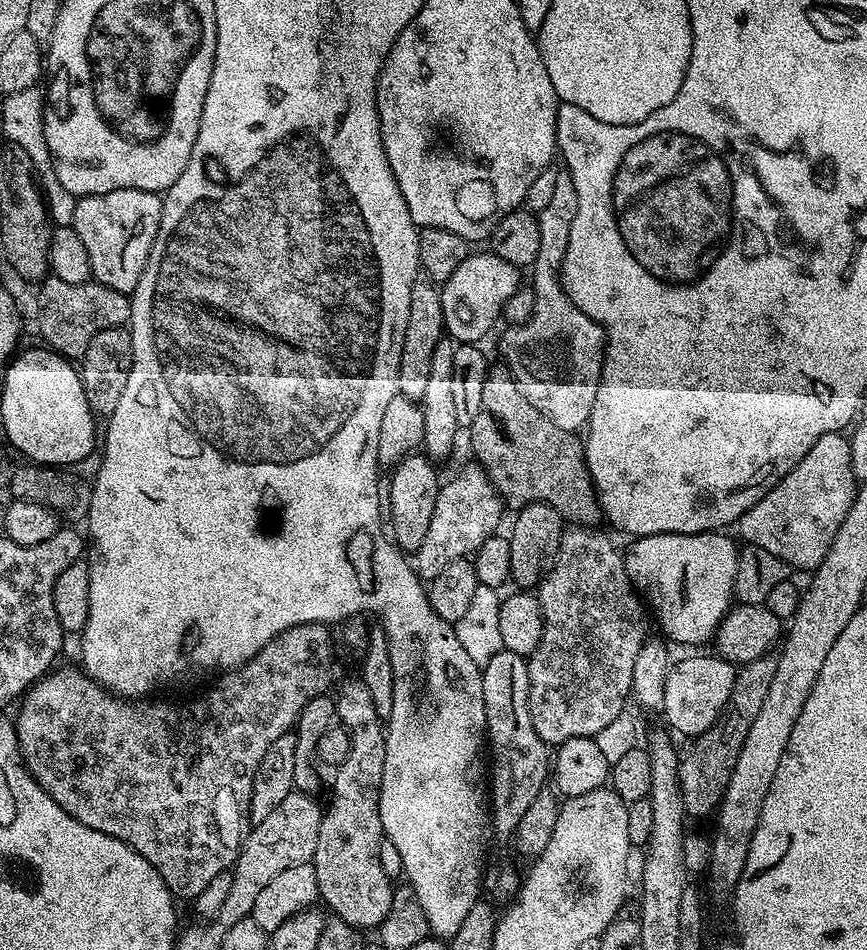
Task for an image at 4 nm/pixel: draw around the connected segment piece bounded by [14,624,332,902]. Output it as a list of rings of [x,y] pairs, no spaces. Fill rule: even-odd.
[[[299,624],[278,634],[269,644],[262,646],[262,650],[254,654],[254,658],[250,658],[241,668],[221,675],[219,677],[221,680],[209,692],[202,693],[197,700],[192,700],[189,704],[133,702],[131,699],[121,698],[109,692],[107,688],[100,687],[79,667],[64,668],[61,672],[53,671],[45,675],[19,701],[20,713],[14,716],[14,723],[20,747],[20,759],[30,775],[36,779],[38,786],[42,786],[42,790],[46,790],[46,794],[50,794],[50,798],[54,798],[54,802],[58,802],[58,806],[66,810],[66,814],[70,814],[90,830],[98,830],[102,834],[110,834],[110,838],[118,838],[126,842],[126,846],[142,854],[142,858],[146,858],[146,862],[150,862],[150,866],[154,866],[158,874],[162,874],[162,882],[166,882],[173,897],[180,899],[181,896],[188,902],[195,901],[196,896],[202,894],[202,890],[206,890],[207,884],[214,878],[218,878],[218,874],[229,871],[240,856],[240,848],[250,828],[248,811],[250,794],[254,786],[254,774],[258,770],[258,762],[262,762],[266,750],[270,750],[270,742],[274,742],[274,738],[282,738],[282,734],[290,731],[296,719],[300,717],[302,706],[306,706],[310,698],[323,696],[329,691],[328,679],[332,676],[332,636],[328,632],[331,631],[322,624]]]

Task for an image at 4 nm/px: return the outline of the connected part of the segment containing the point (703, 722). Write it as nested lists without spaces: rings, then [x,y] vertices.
[[[719,654],[711,655],[688,656],[677,664],[675,661],[668,669],[662,715],[674,731],[681,732],[687,738],[698,737],[714,726],[730,698],[730,690],[734,690],[737,665],[722,659]]]

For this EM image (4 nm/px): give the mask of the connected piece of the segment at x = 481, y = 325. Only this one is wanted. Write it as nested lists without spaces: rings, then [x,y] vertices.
[[[491,250],[473,251],[450,274],[450,278],[440,288],[442,314],[447,335],[453,341],[476,344],[501,319],[506,298],[514,294],[518,287],[518,270],[510,262],[502,262]]]

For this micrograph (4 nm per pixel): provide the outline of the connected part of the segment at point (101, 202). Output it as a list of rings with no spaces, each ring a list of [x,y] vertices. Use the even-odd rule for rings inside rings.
[[[133,188],[77,199],[70,227],[76,231],[78,238],[82,238],[82,246],[86,246],[95,283],[125,294],[134,291],[156,241],[161,207],[162,200],[157,193]]]

